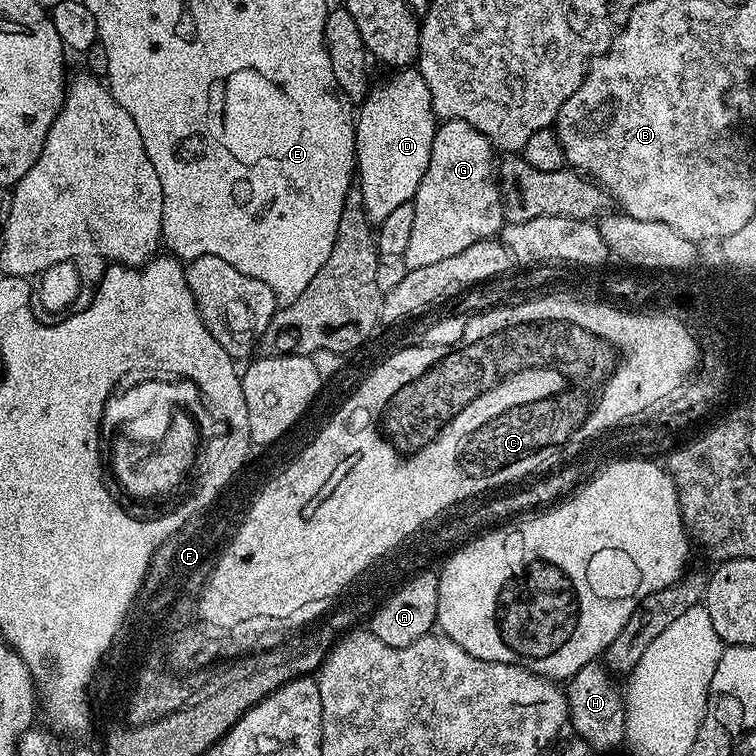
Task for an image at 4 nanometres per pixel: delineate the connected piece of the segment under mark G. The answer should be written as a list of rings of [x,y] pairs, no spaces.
[[[445,120],[439,125],[434,134],[434,142],[430,150],[430,166],[426,166],[426,174],[422,174],[422,182],[416,191],[416,197],[411,200],[414,206],[414,226],[410,233],[410,242],[406,245],[404,251],[404,261],[406,266],[410,268],[417,268],[418,266],[431,266],[433,262],[439,262],[445,258],[454,258],[454,254],[460,253],[462,250],[467,250],[469,246],[474,246],[474,242],[482,242],[483,240],[490,240],[495,237],[498,232],[503,229],[506,221],[504,219],[504,197],[500,194],[499,183],[494,176],[494,160],[492,164],[492,155],[494,149],[492,144],[482,135],[478,130],[474,130],[474,126],[470,126],[470,122],[462,122],[461,120]]]

